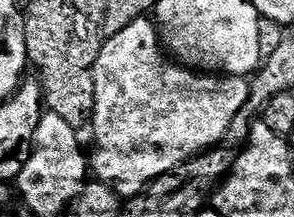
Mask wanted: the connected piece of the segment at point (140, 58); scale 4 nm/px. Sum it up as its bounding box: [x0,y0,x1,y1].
[90,17,249,199]

